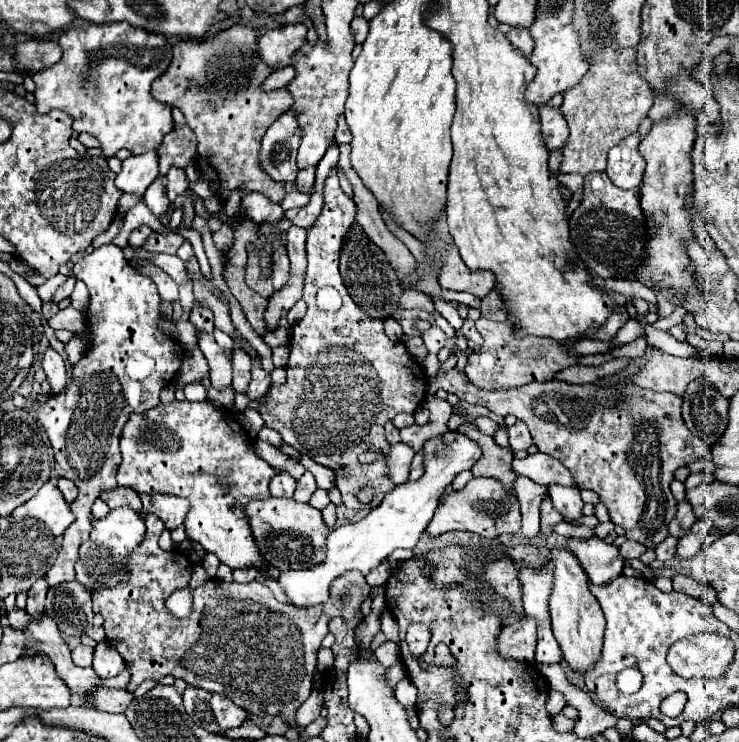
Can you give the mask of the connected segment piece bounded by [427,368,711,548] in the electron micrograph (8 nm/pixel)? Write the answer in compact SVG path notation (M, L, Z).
M451 368L447 372L437 374L435 378L427 378L427 394L435 394L437 390L453 392L459 396L459 400L473 406L485 406L497 416L505 418L507 414L513 414L523 420L529 426L539 452L561 460L575 478L577 488L591 488L593 492L597 492L601 502L609 510L611 522L621 526L627 538L641 542L647 548L655 548L667 538L667 526L675 518L677 500L669 490L669 484L673 482L673 472L693 460L711 458L709 446L687 430L681 418L681 398L667 392L643 390L637 384L625 382L619 384L619 388L603 388L595 384L579 386L549 380L509 390L481 390L467 380L465 372Z

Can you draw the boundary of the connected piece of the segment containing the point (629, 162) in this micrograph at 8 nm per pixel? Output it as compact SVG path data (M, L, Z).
M633 134L609 150L607 176L615 186L623 190L639 188L643 180L645 160L643 156L639 156L637 146L639 146L639 136Z

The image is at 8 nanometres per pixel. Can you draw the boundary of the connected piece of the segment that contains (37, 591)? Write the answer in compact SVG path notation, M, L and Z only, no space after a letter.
M39 578L39 582L35 582L27 594L25 610L29 616L43 616L45 594L47 594L47 582L45 582L45 578Z

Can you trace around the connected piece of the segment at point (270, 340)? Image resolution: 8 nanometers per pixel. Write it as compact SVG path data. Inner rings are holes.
M279 327L277 330L270 331L265 334L265 336L263 336L263 340L265 340L271 348L275 348L280 345L287 344L289 335L291 337L291 328Z

